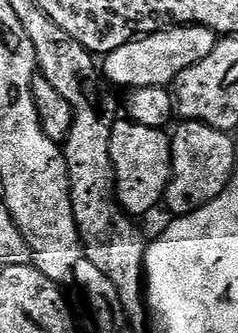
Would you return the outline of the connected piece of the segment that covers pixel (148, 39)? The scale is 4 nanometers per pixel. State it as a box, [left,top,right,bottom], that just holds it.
[102,24,217,88]

